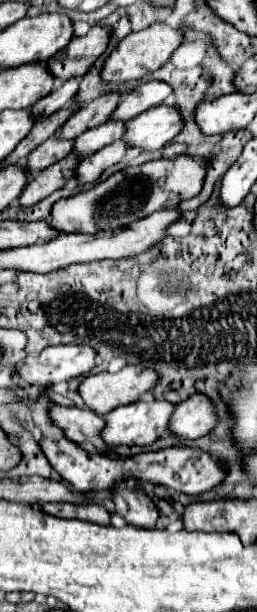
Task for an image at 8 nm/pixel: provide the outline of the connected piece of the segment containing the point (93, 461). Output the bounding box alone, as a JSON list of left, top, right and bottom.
[33,395,225,495]

